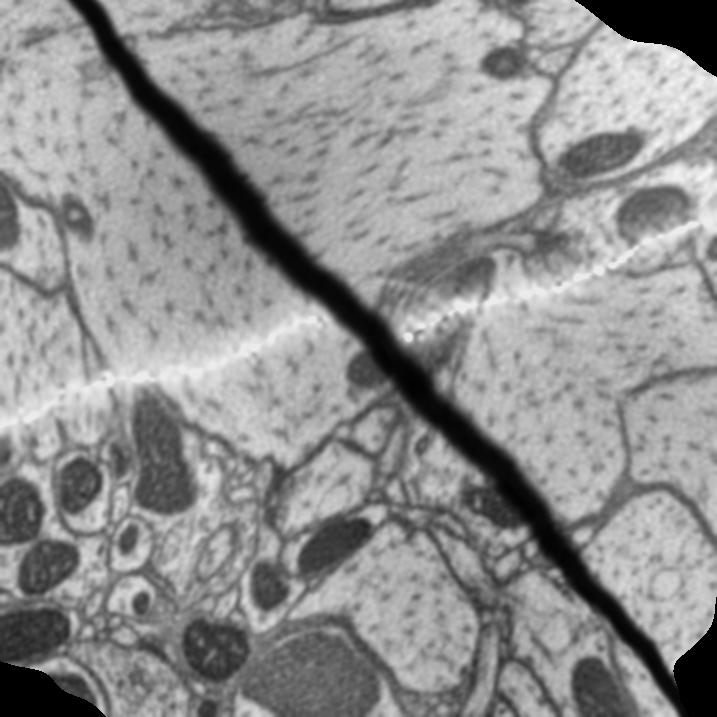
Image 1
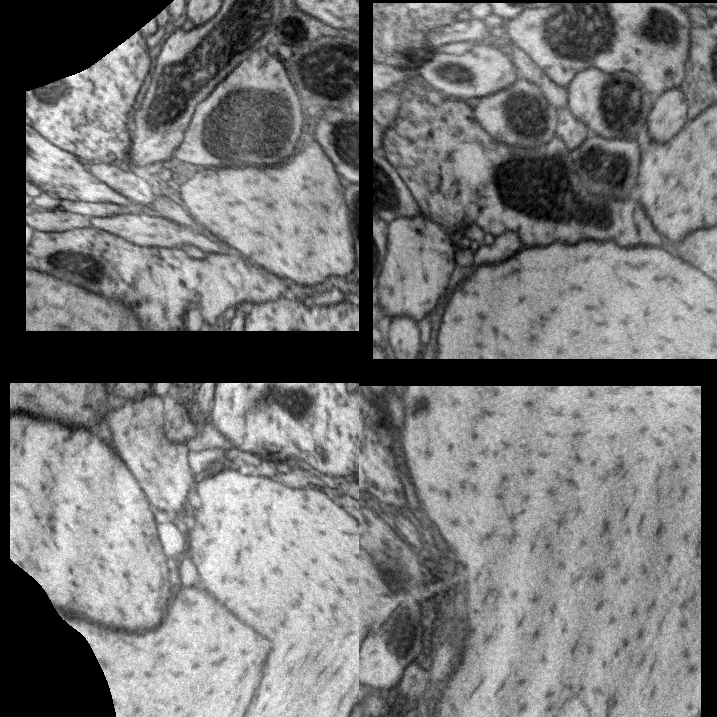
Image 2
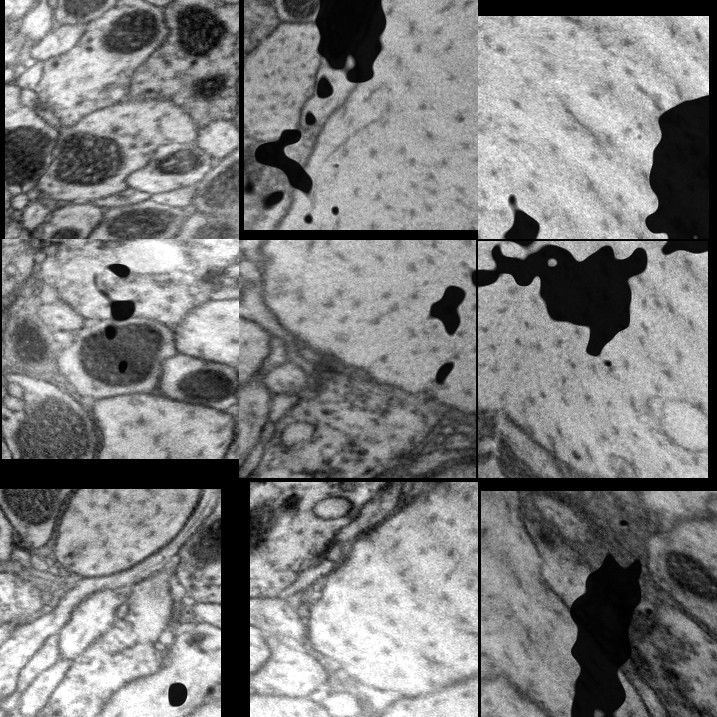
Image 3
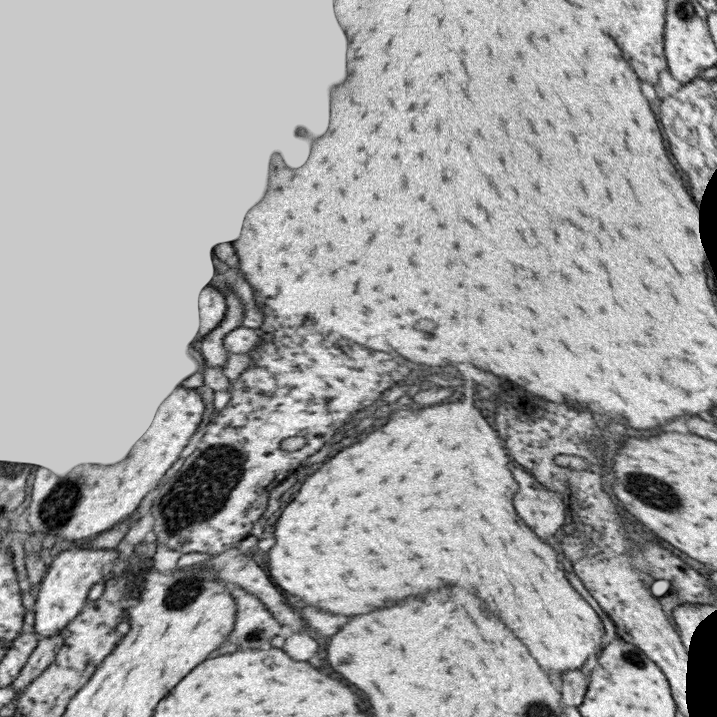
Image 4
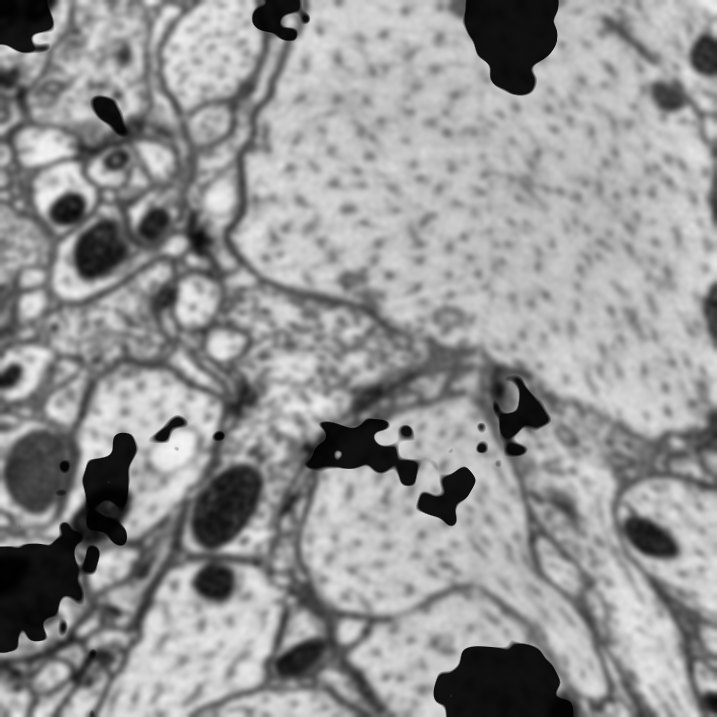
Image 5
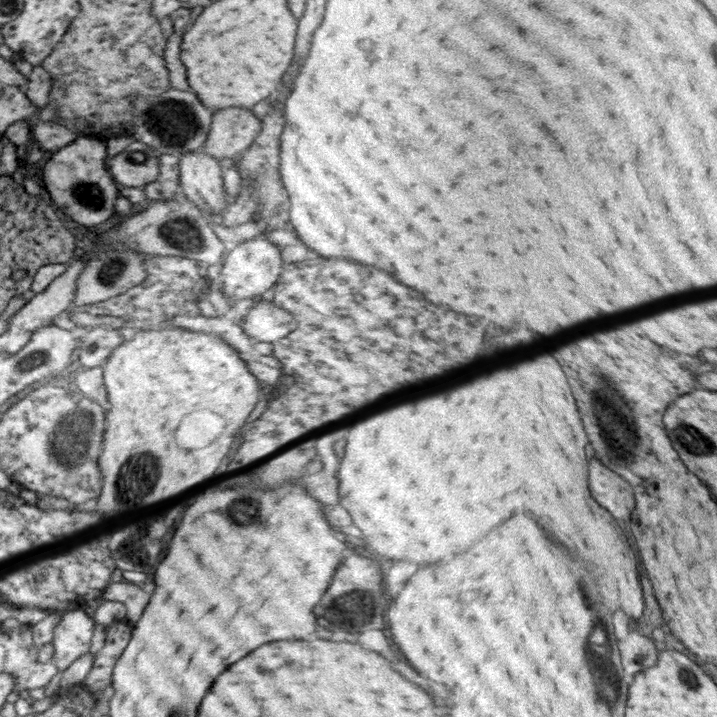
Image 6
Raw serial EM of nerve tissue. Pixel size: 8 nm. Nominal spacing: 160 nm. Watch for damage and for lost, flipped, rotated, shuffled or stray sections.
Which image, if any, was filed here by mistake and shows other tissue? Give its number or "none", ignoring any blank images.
none

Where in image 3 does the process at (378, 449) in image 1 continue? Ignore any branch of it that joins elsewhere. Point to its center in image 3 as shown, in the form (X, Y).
(287, 379)

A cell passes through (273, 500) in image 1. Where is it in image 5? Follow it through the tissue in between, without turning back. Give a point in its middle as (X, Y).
(197, 297)

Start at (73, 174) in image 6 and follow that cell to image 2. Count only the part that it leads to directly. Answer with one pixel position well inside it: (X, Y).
(481, 71)

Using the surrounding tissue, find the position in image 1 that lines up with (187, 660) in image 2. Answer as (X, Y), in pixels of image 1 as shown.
(678, 445)

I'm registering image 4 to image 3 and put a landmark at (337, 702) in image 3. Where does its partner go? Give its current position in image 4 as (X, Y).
(291, 643)

